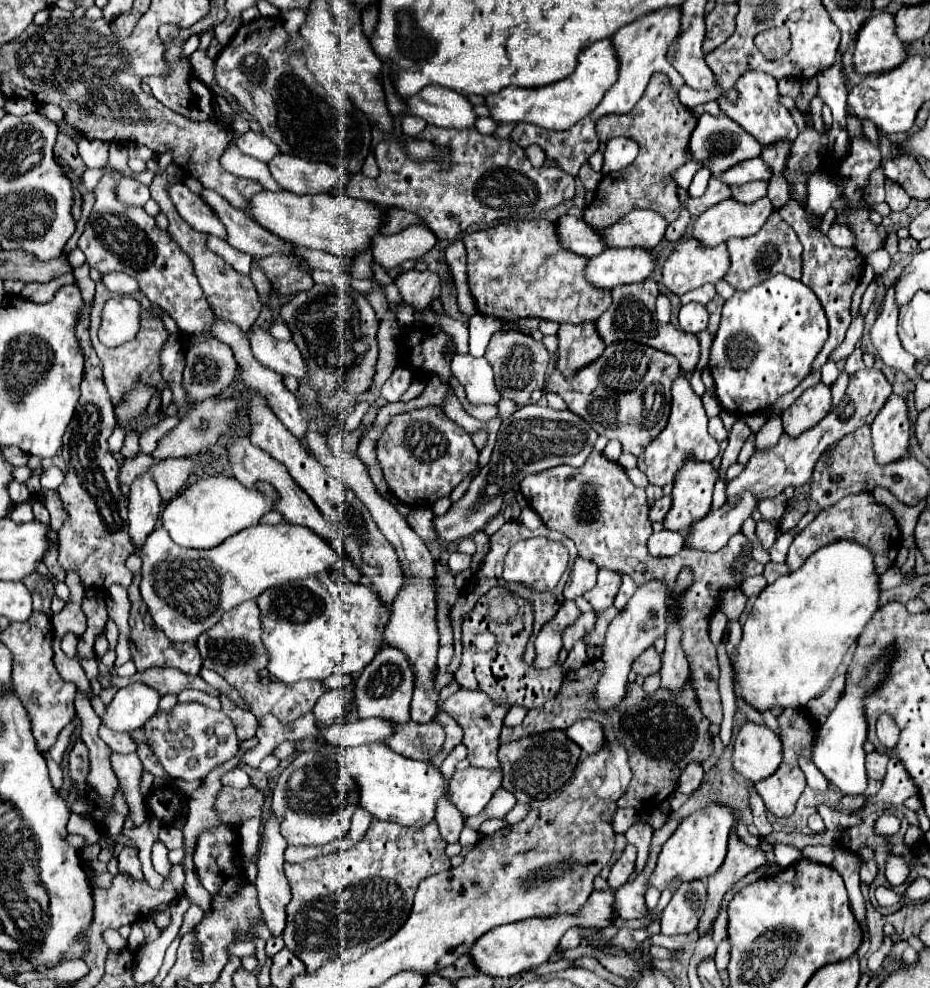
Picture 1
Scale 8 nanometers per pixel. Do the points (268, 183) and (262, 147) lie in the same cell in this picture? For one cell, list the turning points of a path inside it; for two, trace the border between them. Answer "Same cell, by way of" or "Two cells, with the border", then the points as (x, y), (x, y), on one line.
Two cells, with the border (238, 138), (236, 144), (237, 147), (241, 150), (241, 153), (244, 153), (245, 155), (251, 156), (252, 158), (258, 159), (259, 161), (268, 164)

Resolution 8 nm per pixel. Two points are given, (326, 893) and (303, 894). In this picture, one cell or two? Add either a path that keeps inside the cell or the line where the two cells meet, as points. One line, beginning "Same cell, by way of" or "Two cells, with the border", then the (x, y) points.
Same cell, by way of (314, 890)

